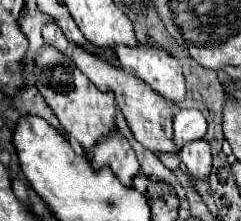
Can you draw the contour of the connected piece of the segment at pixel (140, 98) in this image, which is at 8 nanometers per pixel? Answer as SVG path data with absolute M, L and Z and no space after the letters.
M74 46L72 50L72 58L76 62L76 66L100 88L100 90L112 90L116 96L116 104L120 106L120 110L124 112L128 126L134 134L134 138L148 148L154 154L160 152L174 152L180 154L180 150L176 150L176 142L172 142L172 118L174 118L174 110L176 106L172 102L168 102L166 98L160 98L160 94L156 94L146 82L142 82L140 78L124 72L122 68L114 68L110 64L106 64L102 58L90 54L88 50Z

